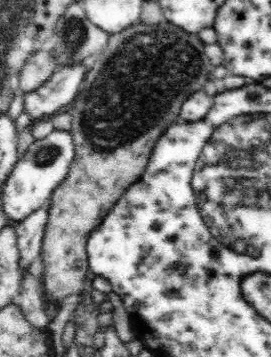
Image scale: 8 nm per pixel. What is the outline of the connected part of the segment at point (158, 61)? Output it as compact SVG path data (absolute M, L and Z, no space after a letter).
M164 20L155 27L153 24L133 24L123 31L110 34L108 43L103 55L100 55L87 72L79 93L67 108L67 112L72 115L70 132L75 142L76 154L66 178L48 203L48 221L40 254L43 257L43 297L53 304L59 304L65 297L83 292L83 282L90 269L89 255L85 251L85 239L89 239L89 231L95 231L97 223L102 223L107 217L113 203L121 199L121 191L125 191L135 179L143 175L157 139L179 117L181 103L191 93L199 91L209 79L211 63L203 51L206 45L197 39L197 33L189 34Z

